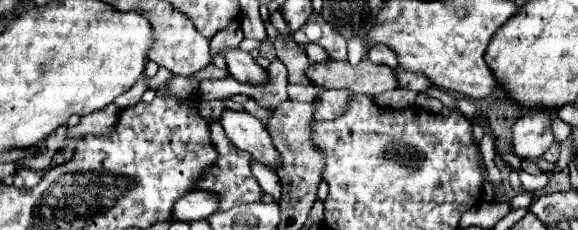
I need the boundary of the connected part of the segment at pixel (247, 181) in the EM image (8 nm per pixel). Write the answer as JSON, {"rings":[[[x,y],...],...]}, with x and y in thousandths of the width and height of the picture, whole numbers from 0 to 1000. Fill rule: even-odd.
{"rings":[[[367,530],[363,574],[367,574],[367,617],[370,617],[370,635],[374,635],[381,678],[377,678],[374,713],[367,722],[367,739],[360,739],[336,817],[374,835],[381,852],[381,913],[394,913],[394,904],[401,904],[405,887],[415,887],[415,878],[443,878],[450,861],[453,826],[450,826],[446,791],[436,774],[433,670],[415,648],[412,657],[398,657],[401,617],[391,600],[391,574],[388,574],[381,530]],[[422,722],[433,722],[433,730],[422,730]]]}

